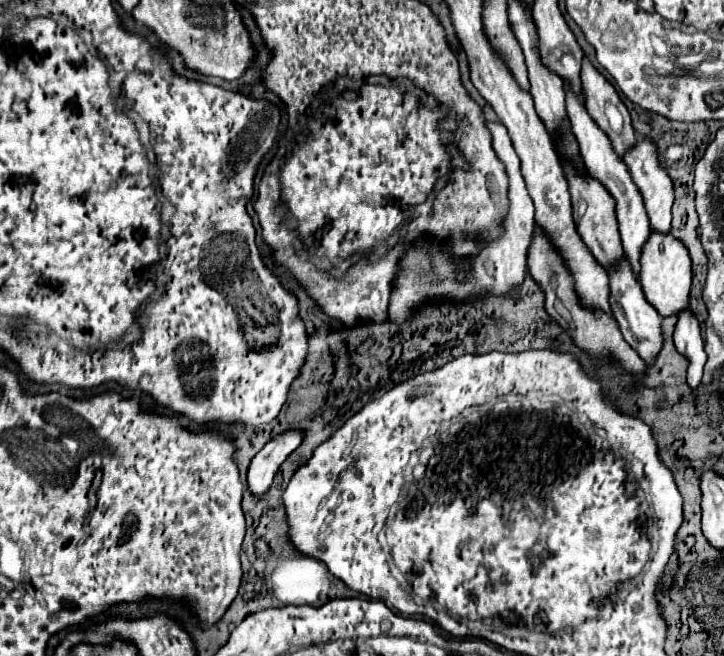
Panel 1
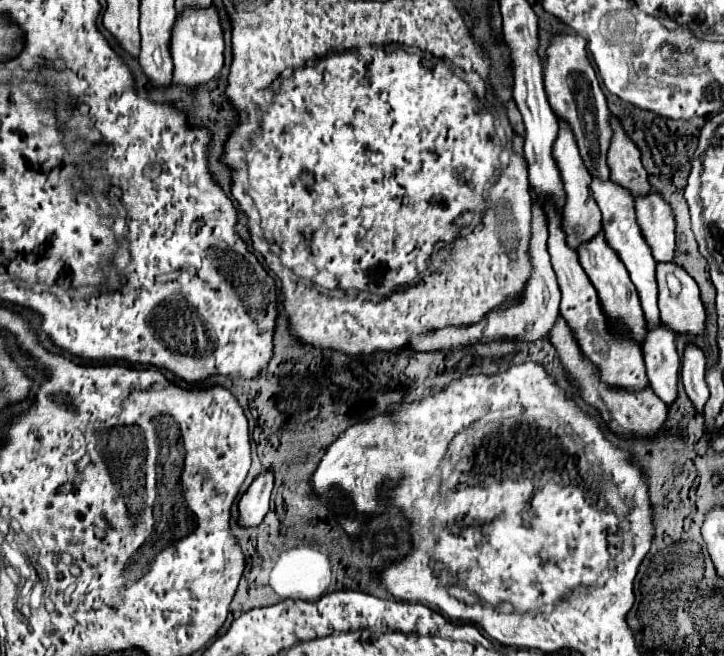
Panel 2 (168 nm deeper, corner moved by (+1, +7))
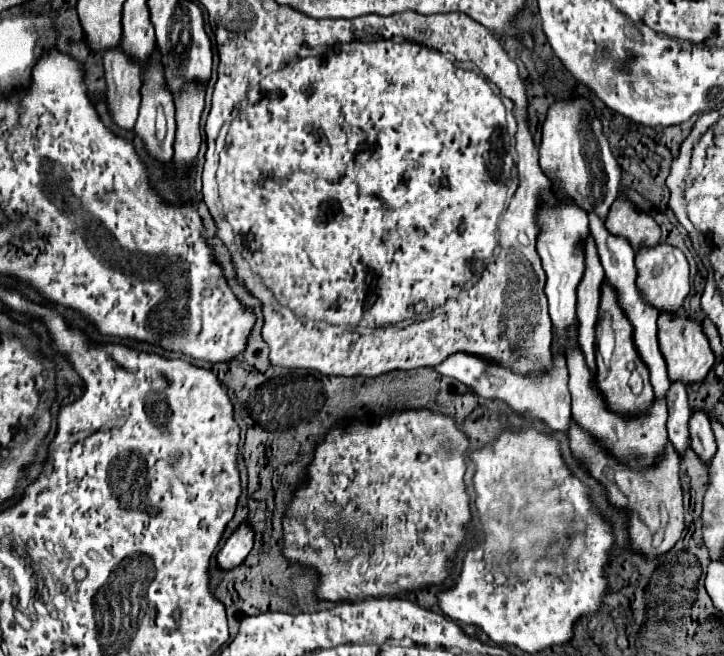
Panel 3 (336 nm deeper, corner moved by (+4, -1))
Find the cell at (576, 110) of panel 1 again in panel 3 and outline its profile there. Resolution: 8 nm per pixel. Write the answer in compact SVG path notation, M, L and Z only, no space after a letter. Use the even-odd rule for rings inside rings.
M593 212L589 214L589 228L591 228L593 238L597 240L597 250L599 250L599 256L601 256L601 264L605 268L605 278L617 290L619 300L621 300L621 308L625 308L625 314L629 316L629 320L633 324L633 340L637 340L637 352L641 352L641 360L645 360L645 364L649 364L651 384L653 384L655 396L665 398L665 392L669 388L669 378L667 378L665 358L661 356L659 340L657 340L657 316L659 316L659 310L653 304L649 304L641 296L641 290L637 288L637 268L635 268L633 246L631 246L631 242L625 236L611 234L605 228L605 222L597 214L593 214Z

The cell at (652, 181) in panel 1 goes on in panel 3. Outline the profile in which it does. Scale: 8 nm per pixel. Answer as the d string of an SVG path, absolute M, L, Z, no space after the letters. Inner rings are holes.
M657 244L657 246L641 246L637 250L637 286L641 288L645 300L655 304L659 310L677 312L683 298L689 294L689 264L685 254L681 254L679 248L669 244Z

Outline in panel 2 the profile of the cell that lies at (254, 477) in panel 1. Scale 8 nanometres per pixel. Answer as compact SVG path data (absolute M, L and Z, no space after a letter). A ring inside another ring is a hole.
M260 474L246 494L238 502L238 524L244 528L256 528L262 524L266 512L268 512L268 502L270 502L270 492L272 492L272 474Z

